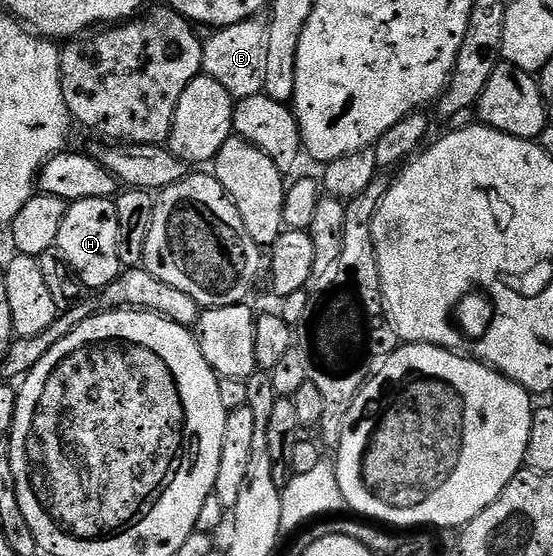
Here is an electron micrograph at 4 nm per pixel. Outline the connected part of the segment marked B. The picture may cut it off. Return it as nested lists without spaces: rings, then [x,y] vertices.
[[[261,18],[235,22],[235,26],[216,29],[210,36],[213,37],[204,41],[201,63],[204,75],[215,78],[223,90],[232,94],[234,101],[262,95],[265,91],[263,77],[267,75],[268,23]]]

